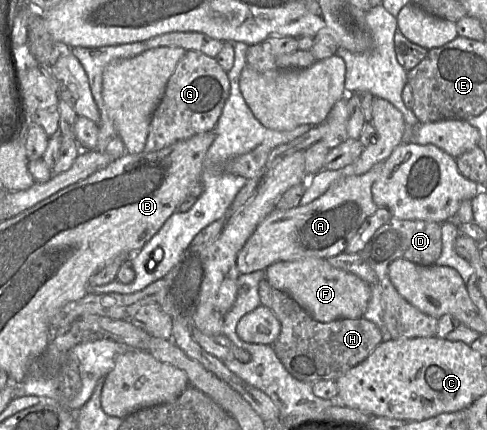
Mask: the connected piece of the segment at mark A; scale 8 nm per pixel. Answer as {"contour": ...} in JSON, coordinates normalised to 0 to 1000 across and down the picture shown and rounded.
{"contour":[[[786,377],[743,407],[710,407],[639,472],[595,488],[561,488],[528,526],[485,600],[493,637],[544,630],[561,612],[620,600],[682,600],[708,586],[713,570],[774,477],[762,437],[786,395]]]}

